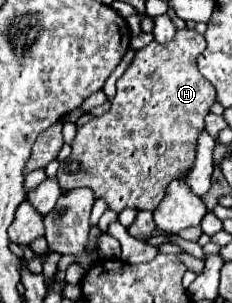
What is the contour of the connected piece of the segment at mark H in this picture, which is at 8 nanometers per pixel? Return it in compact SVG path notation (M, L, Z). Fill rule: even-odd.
M178 29L172 41L152 41L144 49L136 51L132 65L116 83L116 95L110 101L110 111L78 127L76 139L72 143L72 153L60 163L58 169L60 189L70 191L88 187L94 191L96 199L104 199L116 213L122 213L122 209L126 207L132 207L136 211L156 211L166 195L170 181L174 177L186 181L196 159L198 135L204 131L204 117L216 103L216 91L212 83L200 75L196 65L196 59L204 51L204 47L204 35L200 35L196 29Z

